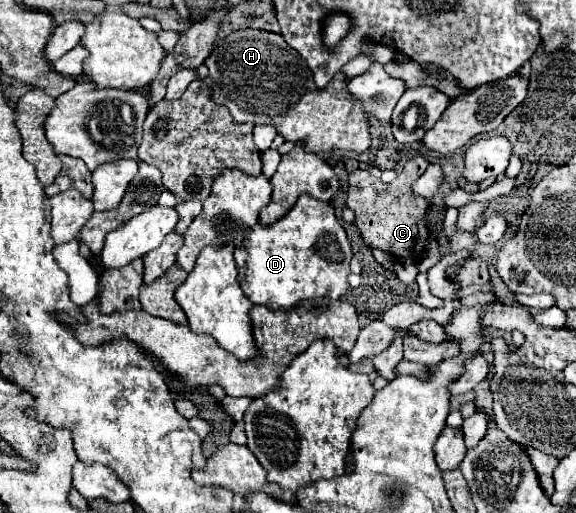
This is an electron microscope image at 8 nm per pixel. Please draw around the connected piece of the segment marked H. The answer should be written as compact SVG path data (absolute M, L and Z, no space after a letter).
M255 28L235 30L215 44L213 52L205 60L205 66L209 68L209 78L213 82L213 100L217 104L227 106L235 122L271 124L285 140L303 142L307 146L307 152L315 154L329 152L333 148L365 152L371 146L369 120L367 116L361 116L361 104L355 102L353 96L347 92L347 76L343 72L337 72L335 78L323 90L317 88L311 68L307 66L303 56L299 56L299 52L295 52L283 40L281 34Z

